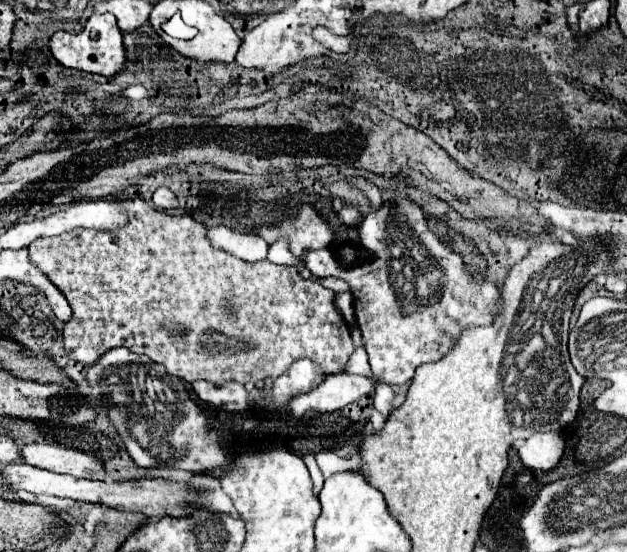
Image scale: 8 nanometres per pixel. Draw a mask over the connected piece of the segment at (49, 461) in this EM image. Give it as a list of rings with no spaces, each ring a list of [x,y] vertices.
[[[28,443],[20,447],[20,455],[28,465],[34,465],[52,473],[64,473],[64,475],[94,479],[94,481],[104,479],[104,469],[100,459],[62,445]]]

